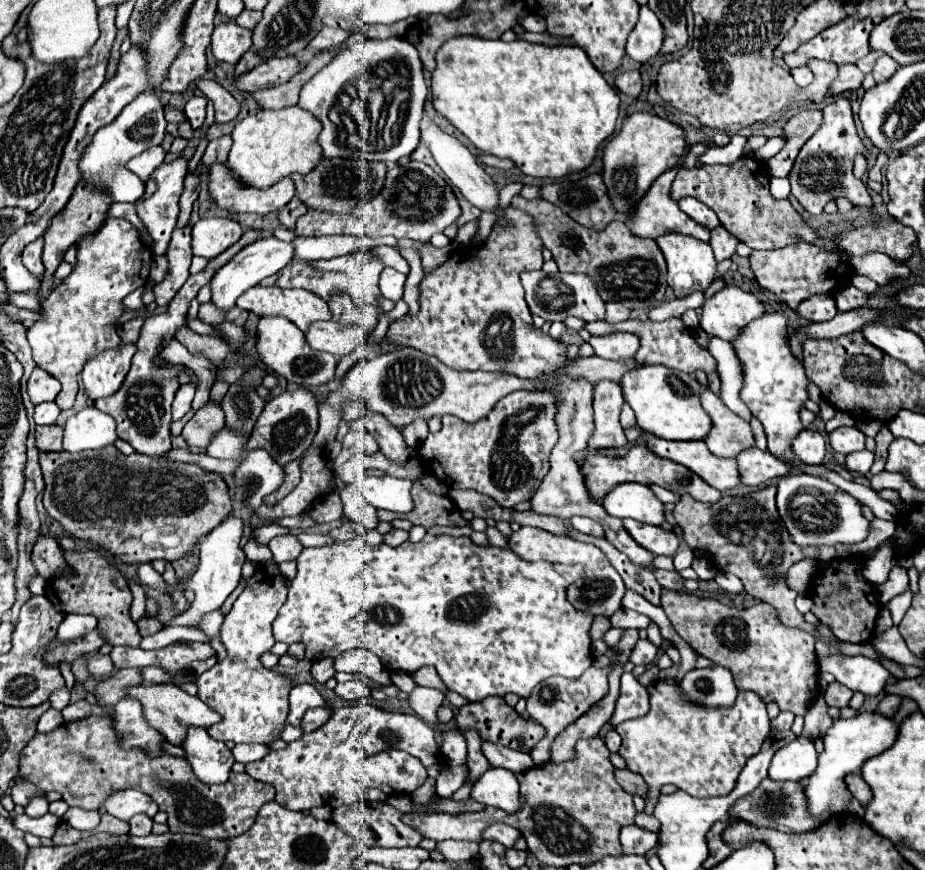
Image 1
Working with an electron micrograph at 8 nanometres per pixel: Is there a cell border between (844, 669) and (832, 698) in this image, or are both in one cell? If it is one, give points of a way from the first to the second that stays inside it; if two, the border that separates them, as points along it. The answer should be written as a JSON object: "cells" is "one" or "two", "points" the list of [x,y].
{"cells":"two","points":[[836,680],[839,683],[845,685],[845,687],[849,687],[849,689],[851,689],[851,691],[854,692]]}

